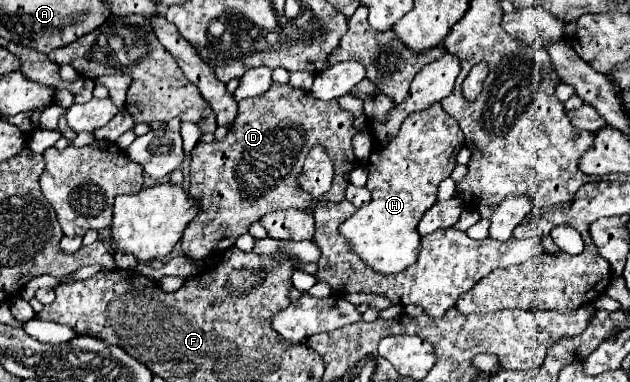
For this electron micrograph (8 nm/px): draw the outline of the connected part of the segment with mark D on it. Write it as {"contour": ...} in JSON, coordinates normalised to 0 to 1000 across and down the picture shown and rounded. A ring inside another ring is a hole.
{"contour":[[[430,215],[430,230],[421,246],[411,246],[402,257],[386,257],[379,267],[379,304],[373,309],[373,325],[360,346],[360,356],[351,372],[313,377],[303,398],[300,513],[316,529],[316,545],[313,545],[313,565],[303,576],[303,586],[297,586],[297,597],[290,607],[290,623],[287,623],[290,665],[300,675],[310,675],[310,681],[325,681],[335,665],[348,665],[348,660],[367,649],[373,639],[376,618],[389,613],[395,602],[395,586],[408,581],[411,565],[417,565],[424,555],[449,550],[449,545],[490,550],[494,513],[471,482],[471,466],[481,445],[484,408],[497,382],[513,382],[532,435],[529,482],[516,518],[525,529],[541,529],[548,518],[548,497],[554,487],[554,450],[570,429],[560,403],[560,382],[557,382],[557,361],[567,351],[560,314],[563,314],[563,304],[557,304],[557,293],[544,288],[538,277],[535,257],[500,262],[490,241],[471,236],[462,220]]]}

